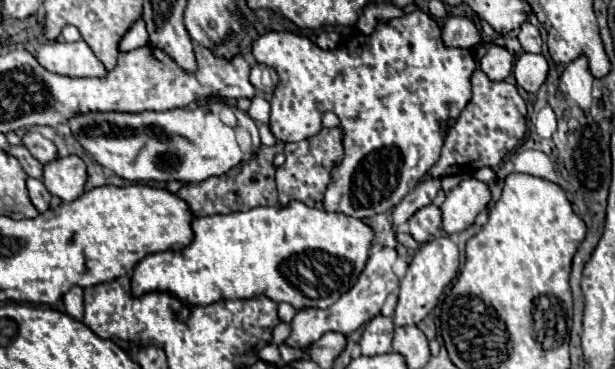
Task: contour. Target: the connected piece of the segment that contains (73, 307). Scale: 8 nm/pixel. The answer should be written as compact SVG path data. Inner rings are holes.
M72 286L72 288L64 294L64 298L62 298L66 312L68 312L72 318L76 318L76 320L80 320L80 312L84 310L82 294L84 294L84 292L82 292L80 286Z

